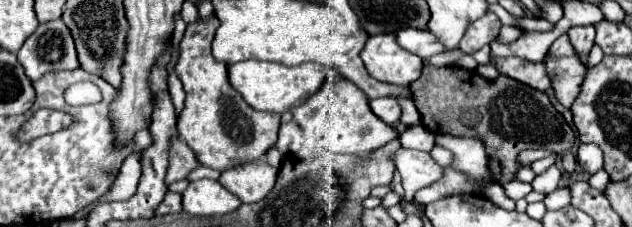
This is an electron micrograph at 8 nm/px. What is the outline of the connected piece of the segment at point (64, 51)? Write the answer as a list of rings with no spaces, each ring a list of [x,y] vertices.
[[[62,20],[40,24],[18,50],[18,60],[30,80],[40,80],[48,72],[80,68],[72,34]]]

